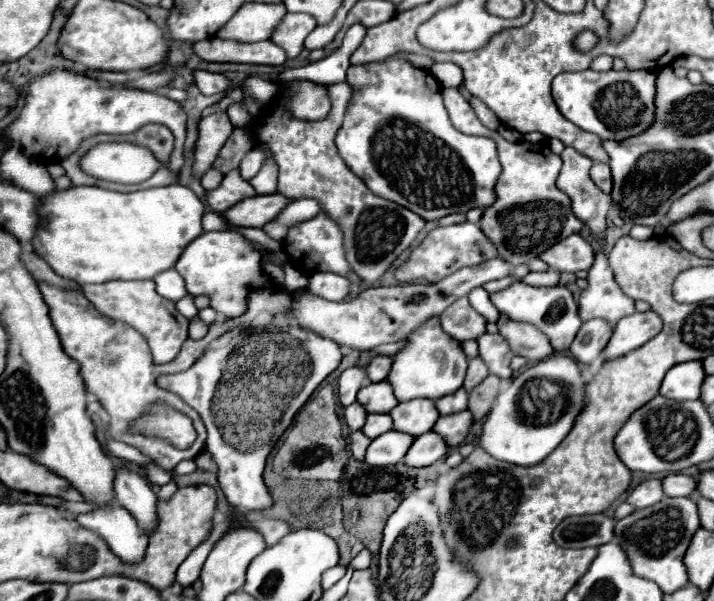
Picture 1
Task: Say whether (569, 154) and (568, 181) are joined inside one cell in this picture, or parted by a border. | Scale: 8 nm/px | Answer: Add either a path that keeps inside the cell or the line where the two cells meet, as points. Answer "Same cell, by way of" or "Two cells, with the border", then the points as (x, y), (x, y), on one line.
Same cell, by way of (567, 168)

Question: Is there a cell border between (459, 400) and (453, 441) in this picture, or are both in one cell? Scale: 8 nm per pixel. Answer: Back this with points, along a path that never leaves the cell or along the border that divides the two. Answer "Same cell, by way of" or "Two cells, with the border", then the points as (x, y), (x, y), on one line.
Two cells, with the border (441, 416), (451, 415), (452, 413), (459, 413), (460, 411), (465, 411), (468, 408)

